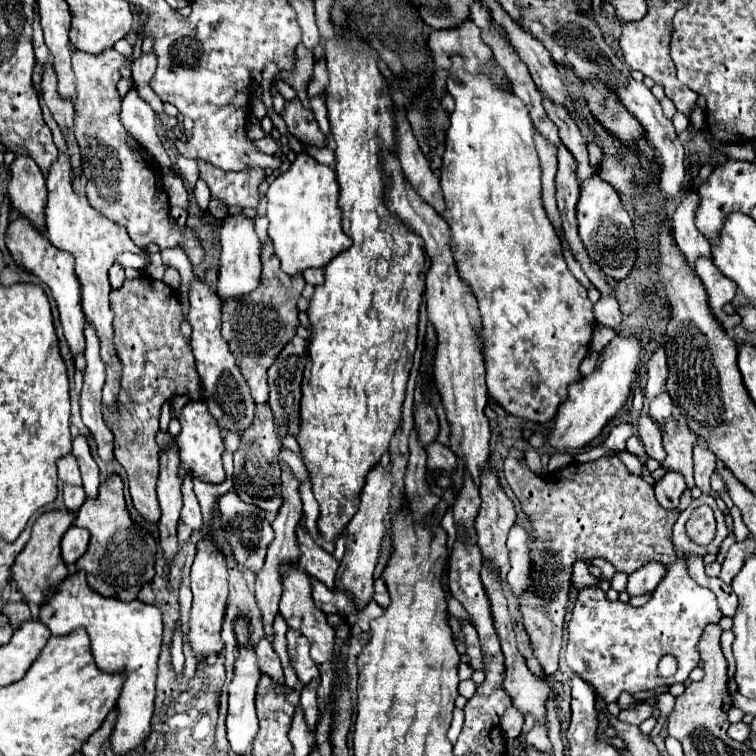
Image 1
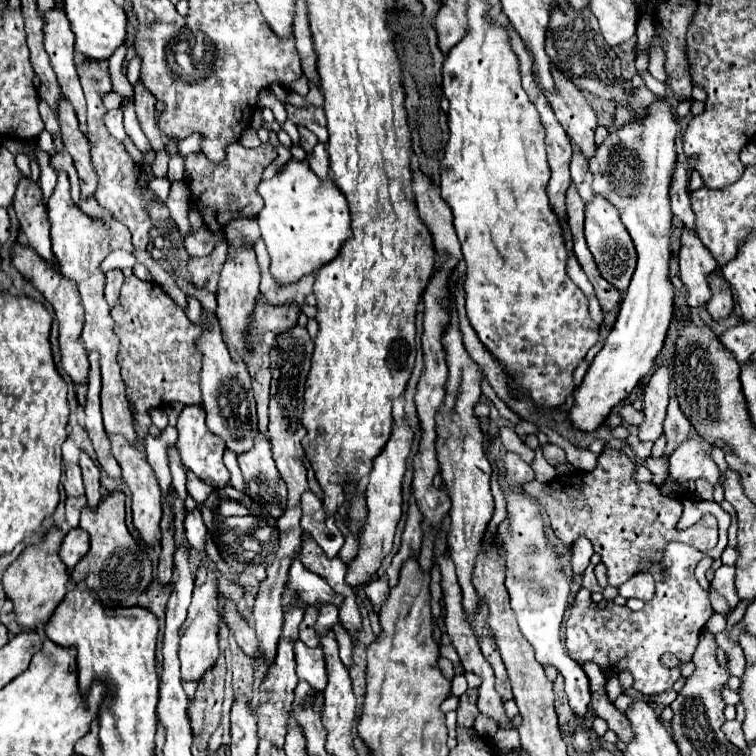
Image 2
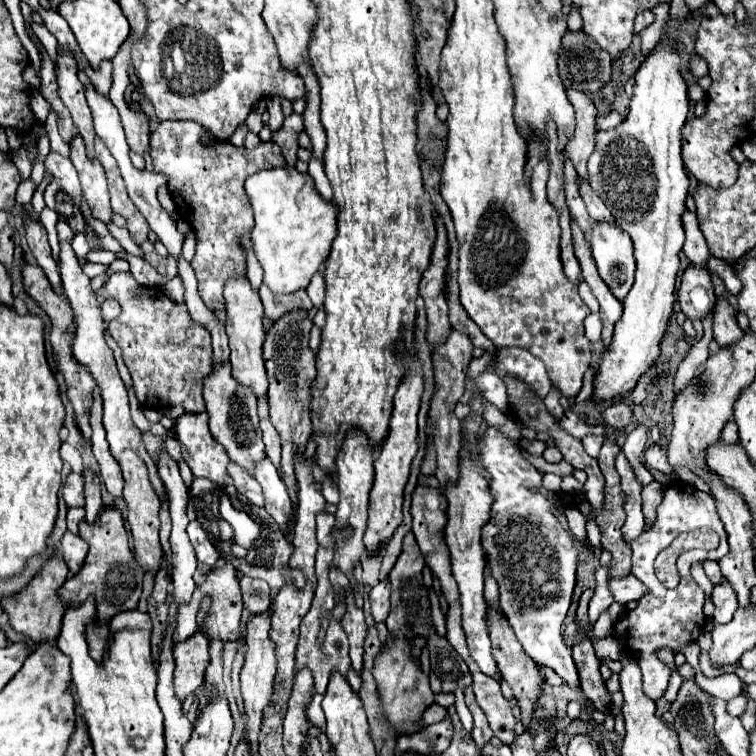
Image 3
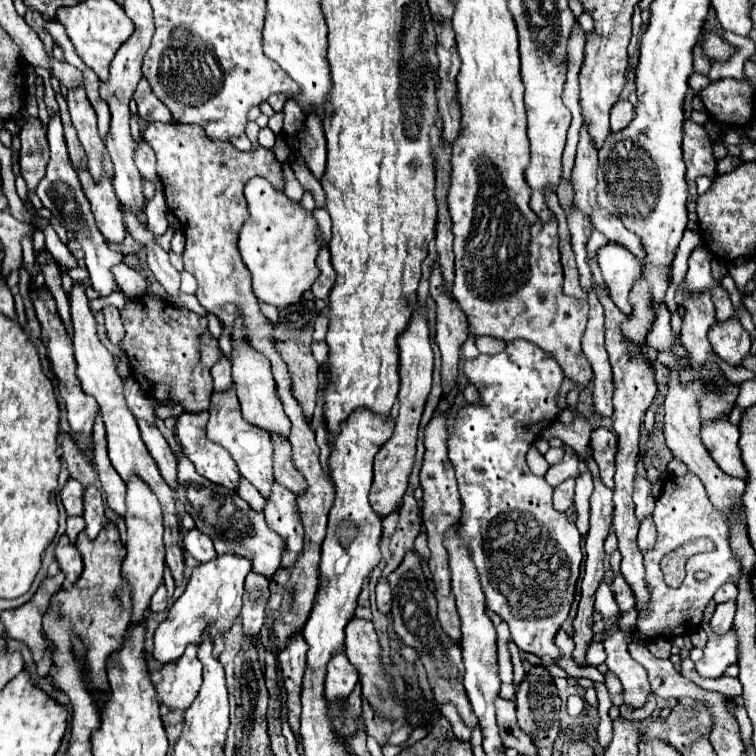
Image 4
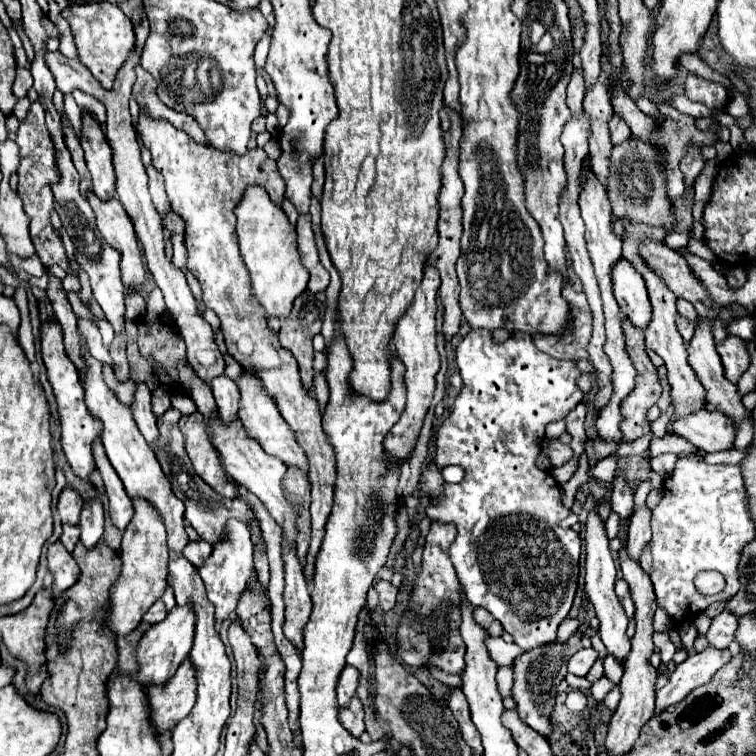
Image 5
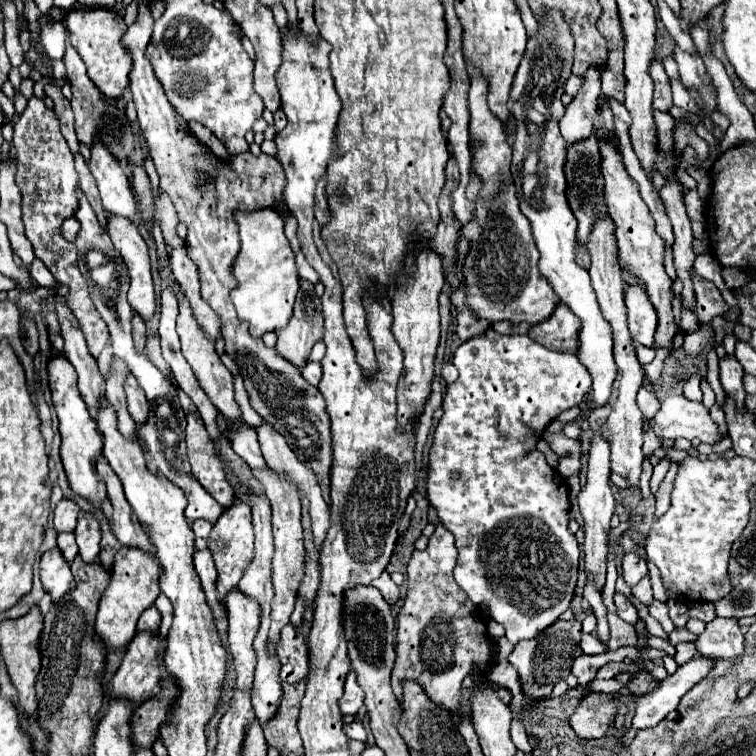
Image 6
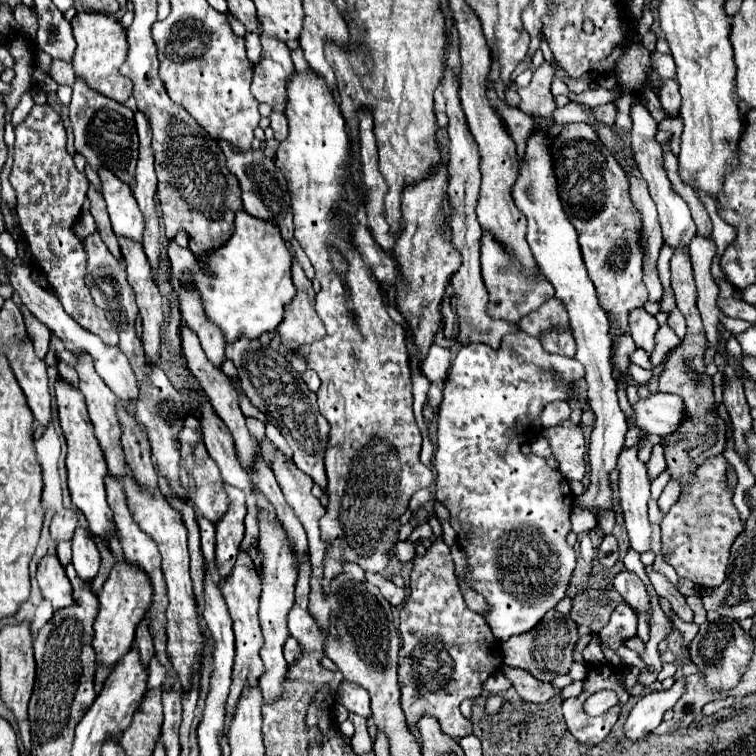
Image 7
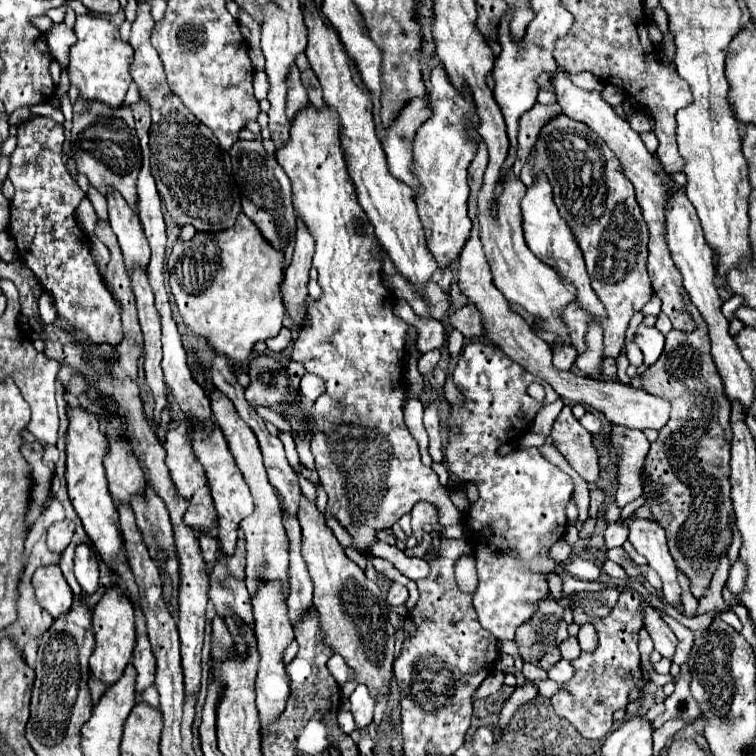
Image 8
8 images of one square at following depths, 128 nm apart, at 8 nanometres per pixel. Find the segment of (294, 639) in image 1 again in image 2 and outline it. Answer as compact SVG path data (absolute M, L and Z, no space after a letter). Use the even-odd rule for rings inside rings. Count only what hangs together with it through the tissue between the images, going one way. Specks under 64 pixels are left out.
M298 640L294 644L296 654L296 672L300 680L306 680L314 690L324 690L326 686L326 662L320 648L308 648Z

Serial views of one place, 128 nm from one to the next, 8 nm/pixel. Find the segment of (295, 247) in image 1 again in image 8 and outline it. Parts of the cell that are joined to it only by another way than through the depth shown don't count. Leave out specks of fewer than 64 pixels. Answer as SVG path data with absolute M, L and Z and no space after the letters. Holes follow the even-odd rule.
M244 214L238 216L236 224L230 230L196 234L196 238L190 242L176 242L168 256L168 270L170 288L186 326L200 338L206 338L206 342L212 344L216 352L226 354L230 362L242 364L250 360L250 352L256 342L280 332L286 314L280 296L284 280L284 260L276 248L270 248L270 242Z

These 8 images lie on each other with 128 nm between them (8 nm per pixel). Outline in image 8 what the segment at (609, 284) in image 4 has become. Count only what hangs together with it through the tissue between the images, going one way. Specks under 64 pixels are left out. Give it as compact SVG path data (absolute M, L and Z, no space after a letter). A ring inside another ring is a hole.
M640 324L638 326L638 332L634 336L634 342L642 350L644 362L648 366L652 366L658 360L658 356L662 354L662 348L664 348L664 336L656 328L650 328L646 324Z

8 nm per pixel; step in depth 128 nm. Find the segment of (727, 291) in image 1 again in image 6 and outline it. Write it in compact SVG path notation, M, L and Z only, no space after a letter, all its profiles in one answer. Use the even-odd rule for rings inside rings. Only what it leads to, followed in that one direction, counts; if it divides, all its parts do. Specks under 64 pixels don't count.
M726 354L720 360L720 382L722 382L724 392L738 404L738 408L744 406L744 398L746 398L742 378L744 378L744 368L738 362L738 358Z

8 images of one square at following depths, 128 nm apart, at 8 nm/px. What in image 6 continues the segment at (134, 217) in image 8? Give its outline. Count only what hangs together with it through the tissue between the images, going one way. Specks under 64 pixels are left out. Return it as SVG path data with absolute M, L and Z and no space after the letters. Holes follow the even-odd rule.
M94 144L88 168L96 178L102 206L106 212L112 212L116 216L134 218L138 212L136 198L130 188L130 180L126 172L122 170L122 164L102 148L102 144Z

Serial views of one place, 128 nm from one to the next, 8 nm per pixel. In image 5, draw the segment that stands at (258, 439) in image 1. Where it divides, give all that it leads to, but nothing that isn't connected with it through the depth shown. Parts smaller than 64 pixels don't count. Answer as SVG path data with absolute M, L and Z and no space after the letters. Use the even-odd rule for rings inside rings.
M282 544L282 560L286 570L286 588L284 588L284 602L286 602L286 622L284 622L284 636L302 652L302 630L310 616L310 592L302 572L302 564L294 552L294 548L286 548Z

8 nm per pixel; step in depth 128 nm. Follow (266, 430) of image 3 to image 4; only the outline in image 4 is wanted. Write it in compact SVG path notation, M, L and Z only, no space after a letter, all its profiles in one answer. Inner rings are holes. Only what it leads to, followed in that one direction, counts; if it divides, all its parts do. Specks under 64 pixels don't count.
M270 436L272 444L274 444L274 478L290 488L294 494L302 492L306 488L306 480L298 474L298 470L292 464L290 458L290 444L286 440L274 440L274 436Z

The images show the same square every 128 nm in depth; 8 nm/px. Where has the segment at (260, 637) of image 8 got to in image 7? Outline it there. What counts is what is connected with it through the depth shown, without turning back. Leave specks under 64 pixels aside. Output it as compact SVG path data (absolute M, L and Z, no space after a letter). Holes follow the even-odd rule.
M278 518L260 522L260 550L262 550L262 594L260 594L260 624L264 634L264 646L260 650L260 658L264 662L264 674L260 678L260 690L264 694L264 702L272 702L282 694L282 684L286 678L286 660L282 656L282 646L288 634L288 612L294 604L294 586L298 580L298 568L294 568L294 548L290 548L290 540L286 540L286 532L282 532L282 524Z

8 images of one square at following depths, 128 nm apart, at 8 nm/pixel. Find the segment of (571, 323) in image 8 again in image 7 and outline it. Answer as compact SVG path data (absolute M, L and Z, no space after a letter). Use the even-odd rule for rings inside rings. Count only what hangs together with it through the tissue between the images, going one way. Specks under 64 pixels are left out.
M555 296L518 322L518 328L530 336L540 336L544 330L554 326L568 326L568 314Z

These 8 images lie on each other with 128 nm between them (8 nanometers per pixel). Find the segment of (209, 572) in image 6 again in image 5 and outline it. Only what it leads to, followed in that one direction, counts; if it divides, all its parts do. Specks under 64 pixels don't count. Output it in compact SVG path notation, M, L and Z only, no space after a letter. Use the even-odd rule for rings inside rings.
M196 540L196 542L190 542L186 548L184 548L184 556L198 568L204 564L204 560L210 556L212 552L212 544L206 542L206 540Z

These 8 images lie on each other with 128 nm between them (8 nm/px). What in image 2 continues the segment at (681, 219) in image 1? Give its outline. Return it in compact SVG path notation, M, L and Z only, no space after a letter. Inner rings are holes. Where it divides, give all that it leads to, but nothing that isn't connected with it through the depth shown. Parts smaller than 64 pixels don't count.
M682 228L678 264L680 264L680 278L690 292L688 306L694 308L700 302L708 302L710 286L706 276L712 270L718 270L718 264L714 264L714 256L706 252L702 240L698 240L696 232L692 232L690 228Z

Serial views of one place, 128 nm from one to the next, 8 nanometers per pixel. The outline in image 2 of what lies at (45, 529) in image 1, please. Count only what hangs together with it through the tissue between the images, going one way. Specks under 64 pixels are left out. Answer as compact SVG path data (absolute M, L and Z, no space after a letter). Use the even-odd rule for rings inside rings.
M56 526L50 528L38 546L28 546L20 554L20 558L14 564L10 564L4 572L6 596L14 602L16 622L24 628L34 628L36 622L48 622L54 608L62 602L62 598L68 592L68 584L70 584L68 568L58 556L62 538L64 538L64 534L60 528L56 528Z

